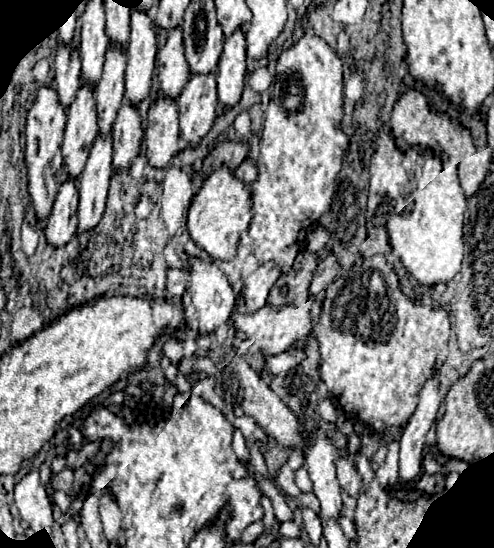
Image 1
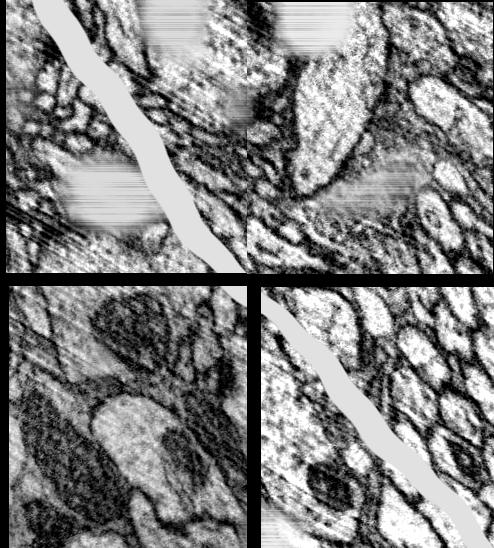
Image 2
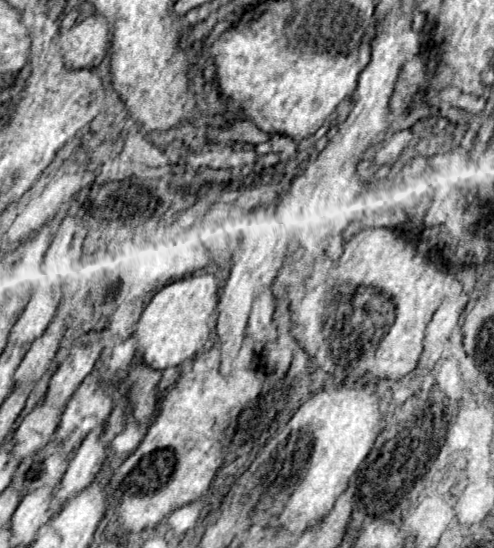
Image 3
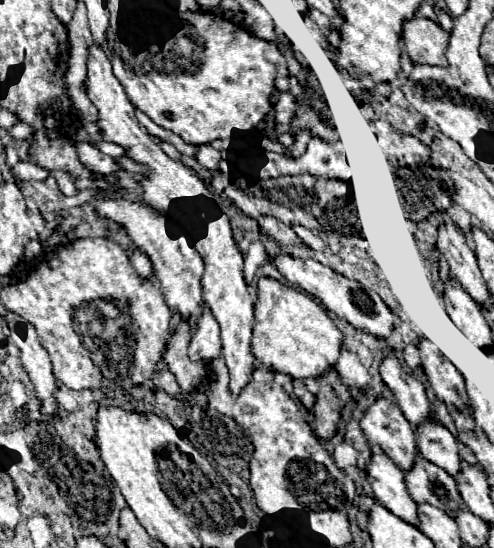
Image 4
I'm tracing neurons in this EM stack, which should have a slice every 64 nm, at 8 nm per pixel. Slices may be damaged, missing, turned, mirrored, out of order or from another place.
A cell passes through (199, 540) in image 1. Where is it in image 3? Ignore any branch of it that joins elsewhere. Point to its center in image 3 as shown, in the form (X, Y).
(315, 196)

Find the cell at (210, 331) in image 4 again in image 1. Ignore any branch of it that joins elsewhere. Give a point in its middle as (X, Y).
(256, 288)

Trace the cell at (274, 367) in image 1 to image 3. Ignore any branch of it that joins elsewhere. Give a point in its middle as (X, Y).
(333, 247)

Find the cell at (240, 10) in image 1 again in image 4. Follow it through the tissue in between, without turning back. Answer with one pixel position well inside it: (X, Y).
(440, 528)

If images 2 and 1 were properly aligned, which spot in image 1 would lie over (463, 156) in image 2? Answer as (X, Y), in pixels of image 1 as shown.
(7, 236)

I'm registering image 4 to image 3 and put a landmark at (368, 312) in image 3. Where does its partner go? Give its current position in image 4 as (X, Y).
(100, 321)

